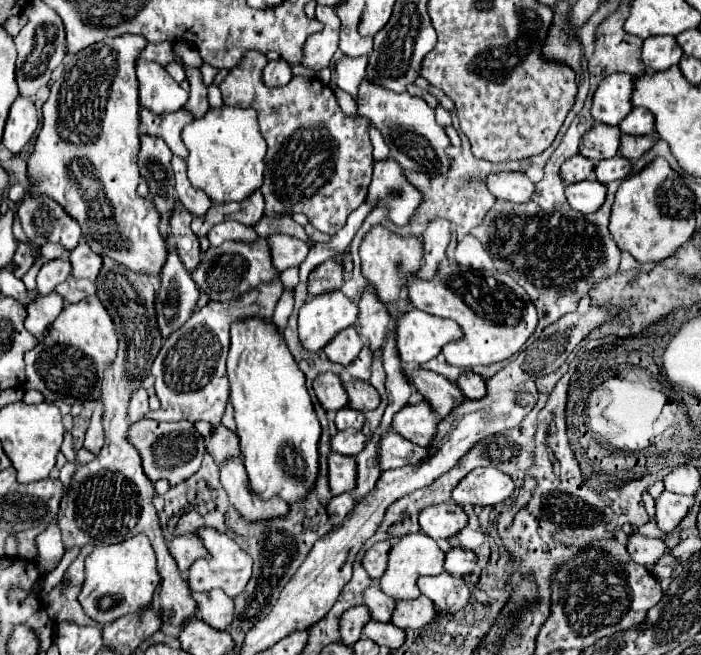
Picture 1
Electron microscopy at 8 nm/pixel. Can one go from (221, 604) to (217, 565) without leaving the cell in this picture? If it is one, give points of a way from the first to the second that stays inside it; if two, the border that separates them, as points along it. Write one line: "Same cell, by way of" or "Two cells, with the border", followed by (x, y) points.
Two cells, with the border (191, 591), (211, 592), (215, 589), (220, 589), (223, 590), (228, 596), (230, 596), (230, 598), (233, 599)

